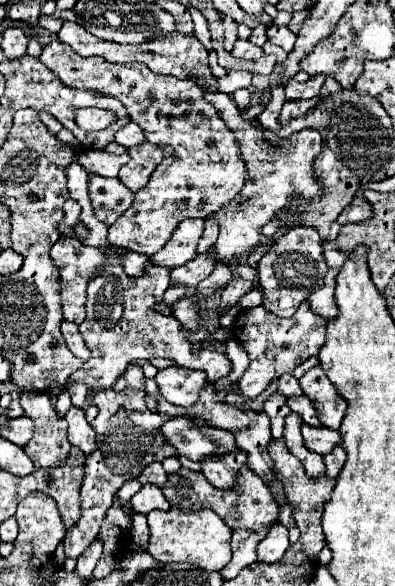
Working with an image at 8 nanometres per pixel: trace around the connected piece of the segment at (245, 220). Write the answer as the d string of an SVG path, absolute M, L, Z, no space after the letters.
M204 93L204 95L206 101L210 101L222 113L226 125L234 129L240 143L242 159L246 161L246 169L250 173L242 193L234 197L234 201L230 201L226 209L214 213L220 225L220 235L214 245L218 253L218 261L232 263L232 261L246 259L250 251L262 243L264 237L260 229L272 219L276 219L276 215L284 211L290 201L294 199L310 201L314 197L324 195L324 189L322 185L318 185L314 173L314 159L322 151L322 135L318 133L318 129L302 129L282 139L276 135L276 131L266 129L256 119L244 119L244 113L236 107L230 95L226 93Z

